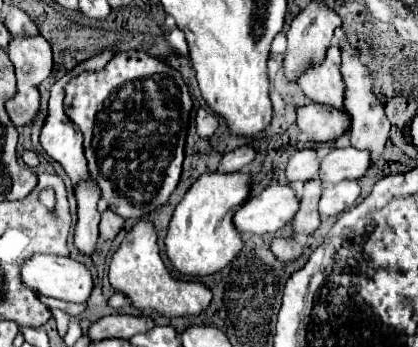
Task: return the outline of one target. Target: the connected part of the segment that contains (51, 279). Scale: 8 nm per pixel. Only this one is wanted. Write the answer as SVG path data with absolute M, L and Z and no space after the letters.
M43 254L31 256L23 264L21 278L23 278L25 286L31 286L39 294L59 298L59 300L79 302L79 304L85 304L91 296L91 290L93 290L93 276L91 276L89 268L73 258L67 258L67 256L43 256Z

